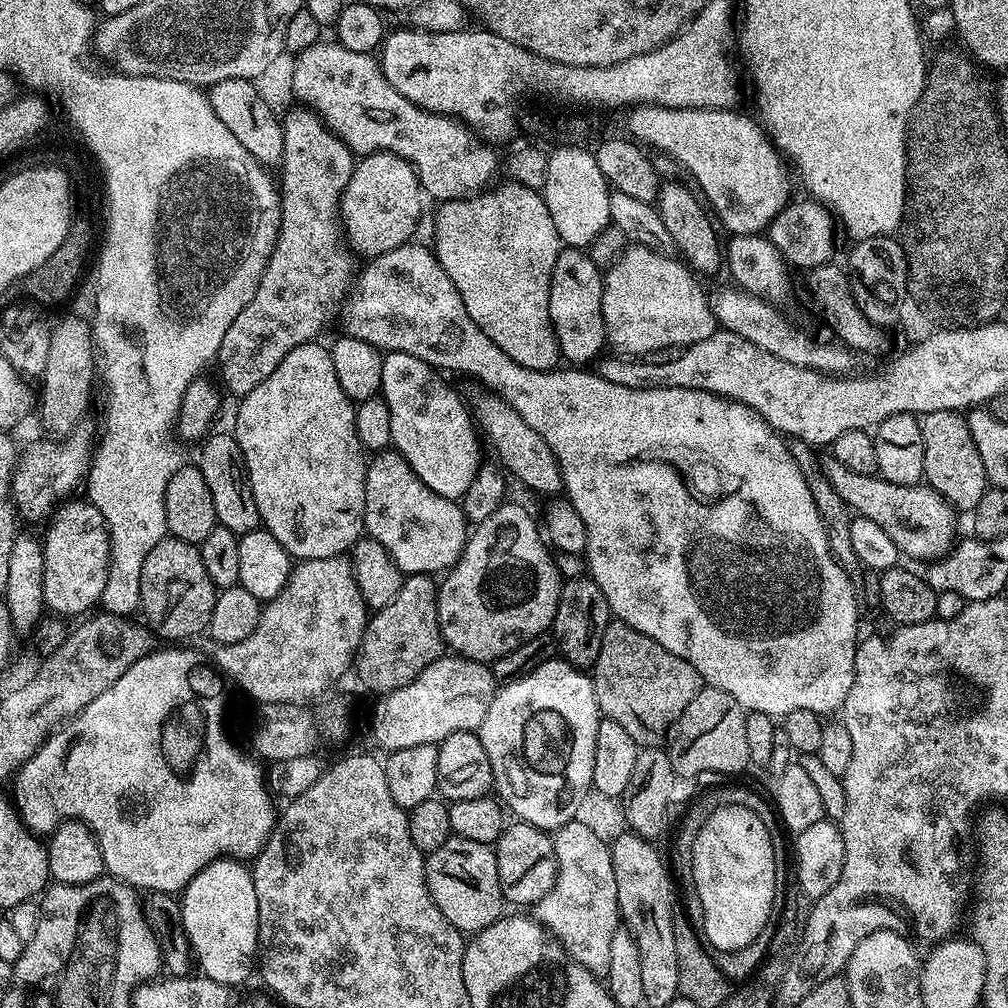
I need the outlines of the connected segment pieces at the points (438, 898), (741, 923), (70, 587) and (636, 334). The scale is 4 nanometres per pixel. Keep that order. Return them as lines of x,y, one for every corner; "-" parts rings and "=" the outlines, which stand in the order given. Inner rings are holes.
451,835
438,850
427,853
424,877
434,906
461,934
478,933
500,919
506,901
500,894
496,853
489,845
=
727,804
714,810
714,814
710,814
710,818
706,818
698,830
698,838
692,847
692,877
696,893
702,902
702,936
717,953
740,952
759,938
760,931
772,912
772,903
776,900
776,860
778,854
774,846
770,846
770,834
766,834
762,818
741,804
=
84,498
76,499
69,499
55,511
56,521
49,526
48,533
42,536
44,606
49,613
61,618
83,617
99,605
106,590
106,574
110,566
108,527
98,506
=
629,246
603,273
602,318
607,343
617,353
632,358
647,357
649,352
662,350
666,346
687,346
710,338
718,330
714,314
708,305
705,289
700,289
697,277
687,264
672,256
663,256
649,248

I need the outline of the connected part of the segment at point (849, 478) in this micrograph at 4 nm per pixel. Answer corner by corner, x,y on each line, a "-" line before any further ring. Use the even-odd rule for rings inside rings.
830,454
820,456
820,465
822,474
830,478
830,486
838,490
838,495
848,503
849,509
857,516
870,518
870,522
878,522
878,526
882,526
882,530
886,530
886,534
894,538
894,546
898,546
905,557
913,556
916,560
924,560
923,562
935,562
952,551
957,539
957,513
932,488
923,483
895,484
879,474
854,474

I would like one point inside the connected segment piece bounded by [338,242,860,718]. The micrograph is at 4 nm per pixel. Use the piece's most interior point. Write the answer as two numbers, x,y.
700,531

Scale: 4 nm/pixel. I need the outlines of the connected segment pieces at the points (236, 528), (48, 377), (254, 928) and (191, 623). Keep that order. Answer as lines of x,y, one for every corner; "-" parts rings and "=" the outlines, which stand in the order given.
220,432
217,436
210,437
200,448
198,467
202,470
202,478
206,478
210,498
214,498
217,525
239,537
246,535
247,532
257,531
261,527
258,506
248,485
248,473
244,470
244,455
235,435
228,433
227,436
226,433
=
76,316
55,321
50,334
50,354
46,354
46,366
42,373
44,389
38,392
38,414
40,410
40,420
52,431
49,433
67,433
73,427
71,424
83,414
88,406
88,390
95,372
97,375
93,325
=
221,858
207,864
190,883
182,889
179,897
182,926
192,943
192,955
199,971
214,982
237,986
248,975
253,975
257,963
256,943
258,942
258,894
254,894
252,873
235,858
=
165,538
158,542
146,554
146,562
142,562
142,590
140,591
139,611
144,612
143,619
147,627
151,628
157,637
160,636
164,642
188,642
191,636
203,633
210,622
210,614
214,610
214,602
218,589
210,582
210,574
206,574
206,566
202,566
202,554
197,545
177,540
175,538

